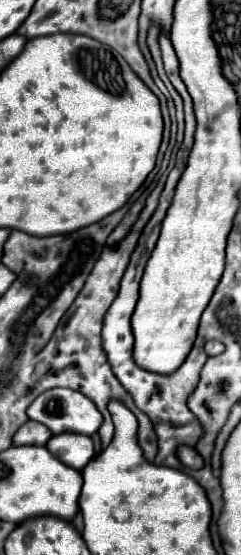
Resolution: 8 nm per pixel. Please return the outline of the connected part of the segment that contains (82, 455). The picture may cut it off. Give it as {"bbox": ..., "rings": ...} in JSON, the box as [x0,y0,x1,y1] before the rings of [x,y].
{"bbox":[46,434,94,470],"rings":[[[60,434],[48,440],[46,448],[70,468],[82,470],[94,456],[94,446],[90,436],[84,434]]]}

